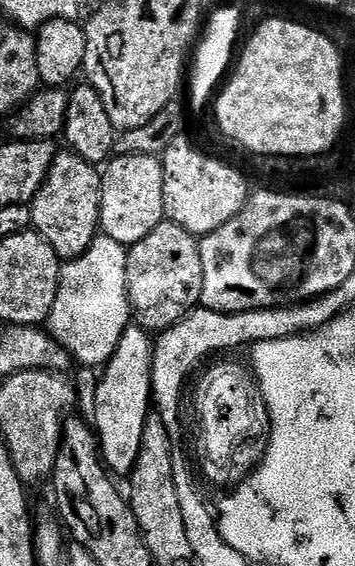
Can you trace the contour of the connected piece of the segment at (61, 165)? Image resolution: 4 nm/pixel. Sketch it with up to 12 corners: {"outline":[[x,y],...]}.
{"outline":[[56,153],[29,205],[35,233],[70,260],[100,233],[100,171]]}

